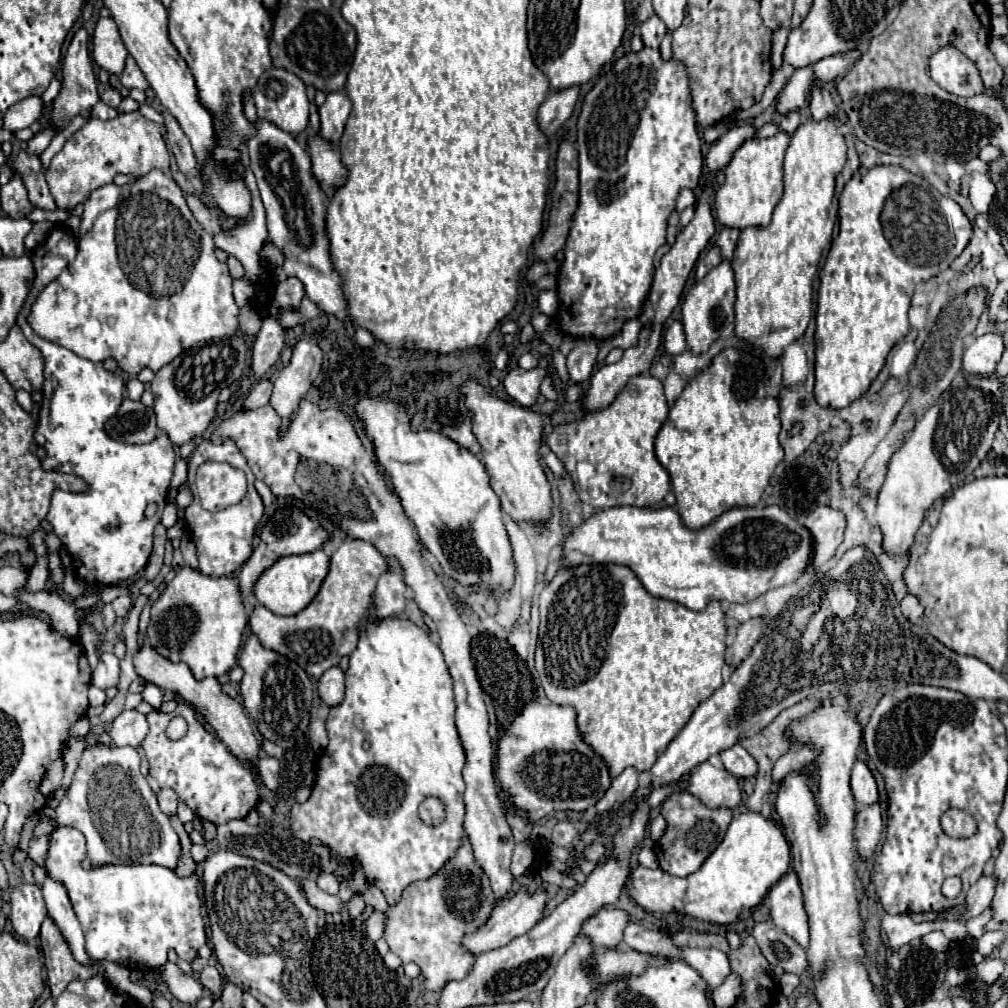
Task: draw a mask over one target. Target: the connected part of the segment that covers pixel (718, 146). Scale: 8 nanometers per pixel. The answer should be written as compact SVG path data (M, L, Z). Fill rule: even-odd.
M731 126L713 146L711 146L711 150L709 150L709 154L707 154L707 166L709 166L709 170L713 170L713 172L717 172L717 170L721 170L729 160L731 160L731 156L733 156L733 152L745 142L745 140L749 140L749 138L753 138L755 136L755 130L751 128L751 126Z

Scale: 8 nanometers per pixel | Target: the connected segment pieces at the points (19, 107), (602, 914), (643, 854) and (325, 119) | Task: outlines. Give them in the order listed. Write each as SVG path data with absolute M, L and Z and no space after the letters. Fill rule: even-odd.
M29 96L29 98L13 104L7 110L7 114L3 116L5 128L11 130L11 132L29 128L35 120L39 120L43 116L43 110L45 110L43 98L41 96Z
M601 908L585 922L583 934L587 934L597 948L617 948L629 920L631 916L621 908Z
M644 847L638 854L638 863L645 868L655 868L657 866L657 858L652 848Z
M343 90L327 94L325 104L319 108L321 136L325 140L331 140L333 144L339 144L341 134L343 134L345 124L347 124L347 118L351 114L351 108L353 108L353 104Z

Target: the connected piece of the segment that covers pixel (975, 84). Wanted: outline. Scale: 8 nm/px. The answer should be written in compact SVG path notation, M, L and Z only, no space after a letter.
M953 46L939 48L927 60L929 76L955 96L977 96L985 92L977 66Z

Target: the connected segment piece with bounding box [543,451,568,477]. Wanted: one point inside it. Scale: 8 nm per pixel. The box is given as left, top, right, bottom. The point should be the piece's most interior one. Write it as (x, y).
(555, 465)

